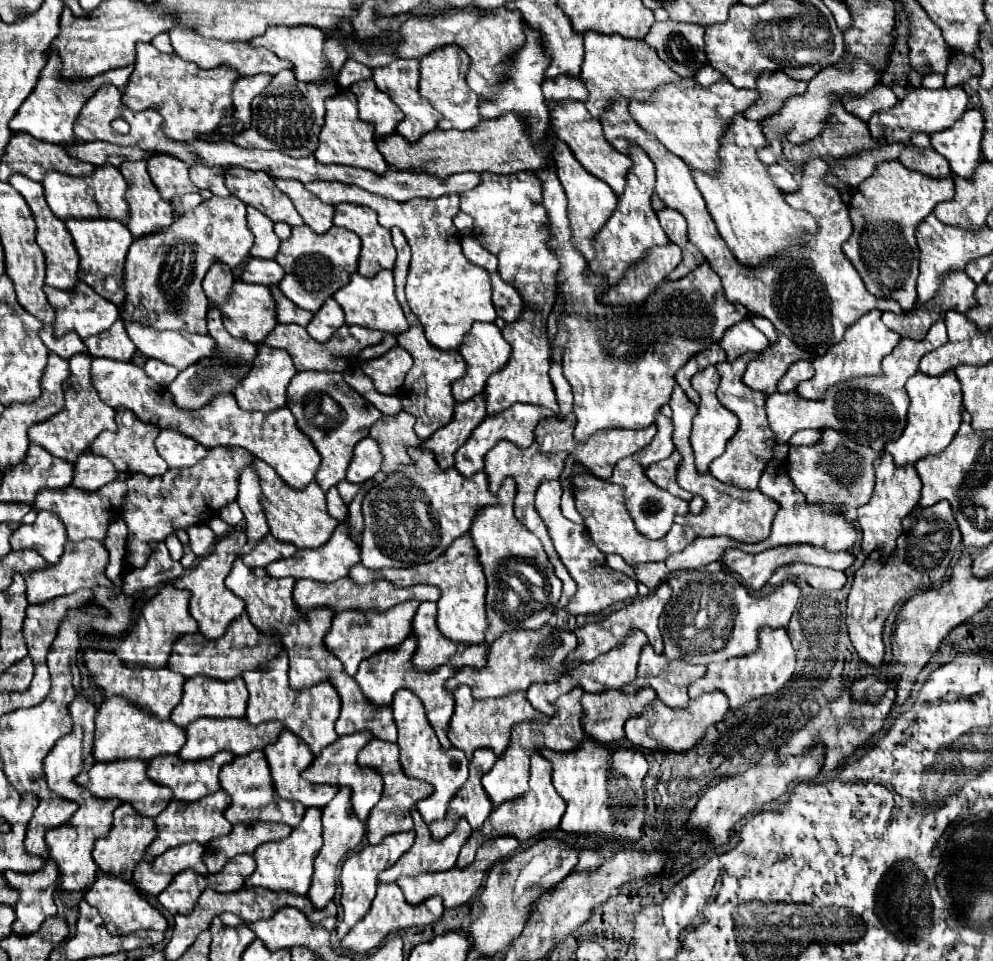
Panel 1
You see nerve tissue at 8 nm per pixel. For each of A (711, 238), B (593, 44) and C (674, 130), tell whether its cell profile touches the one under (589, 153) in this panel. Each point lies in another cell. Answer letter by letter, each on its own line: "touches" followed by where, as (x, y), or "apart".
A: touches (609, 141)
B: touches (590, 113)
C: apart

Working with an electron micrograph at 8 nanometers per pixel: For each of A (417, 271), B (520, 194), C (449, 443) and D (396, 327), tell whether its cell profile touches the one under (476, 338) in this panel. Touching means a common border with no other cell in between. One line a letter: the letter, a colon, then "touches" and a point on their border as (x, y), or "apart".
A: touches (471, 328)
B: touches (504, 365)
C: touches (470, 399)
D: apart

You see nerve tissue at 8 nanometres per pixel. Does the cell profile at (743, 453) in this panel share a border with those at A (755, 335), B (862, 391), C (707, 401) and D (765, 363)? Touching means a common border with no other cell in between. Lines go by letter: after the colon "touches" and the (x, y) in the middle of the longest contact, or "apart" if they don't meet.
A: touches (739, 357)
B: touches (768, 421)
C: touches (725, 409)
D: touches (747, 385)

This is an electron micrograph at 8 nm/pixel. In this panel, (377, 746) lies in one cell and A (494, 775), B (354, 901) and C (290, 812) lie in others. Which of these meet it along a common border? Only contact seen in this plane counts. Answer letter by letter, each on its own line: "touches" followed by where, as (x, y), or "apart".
A: apart
B: touches (389, 834)
C: apart

